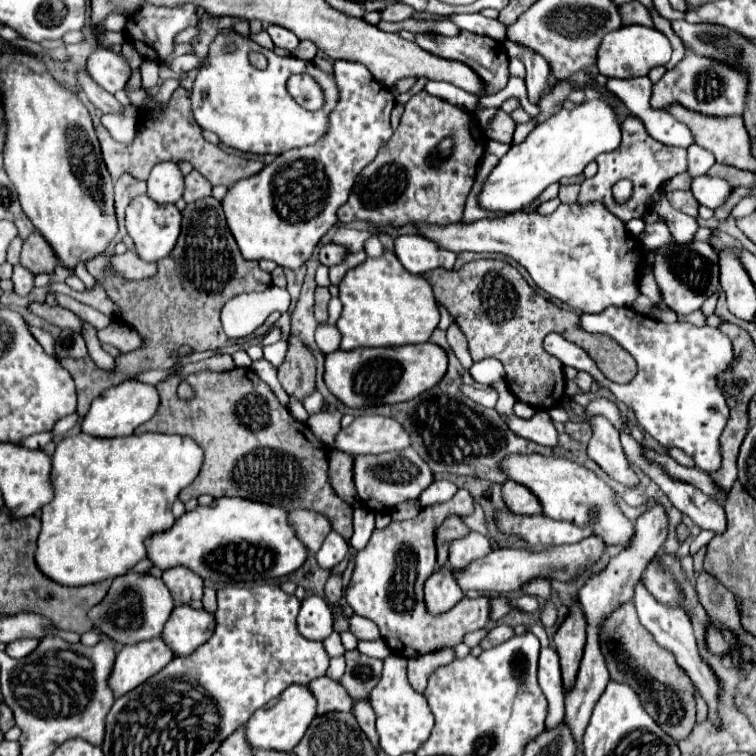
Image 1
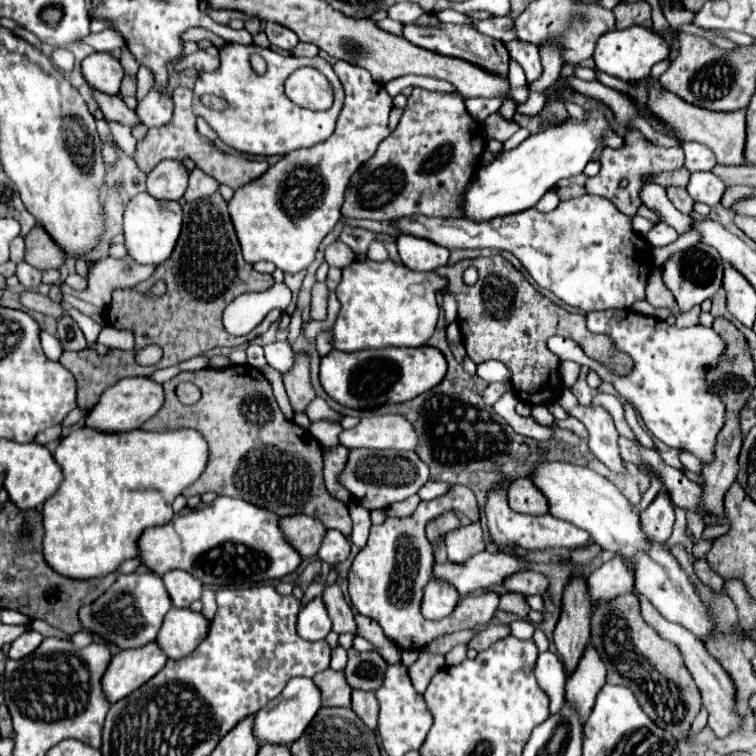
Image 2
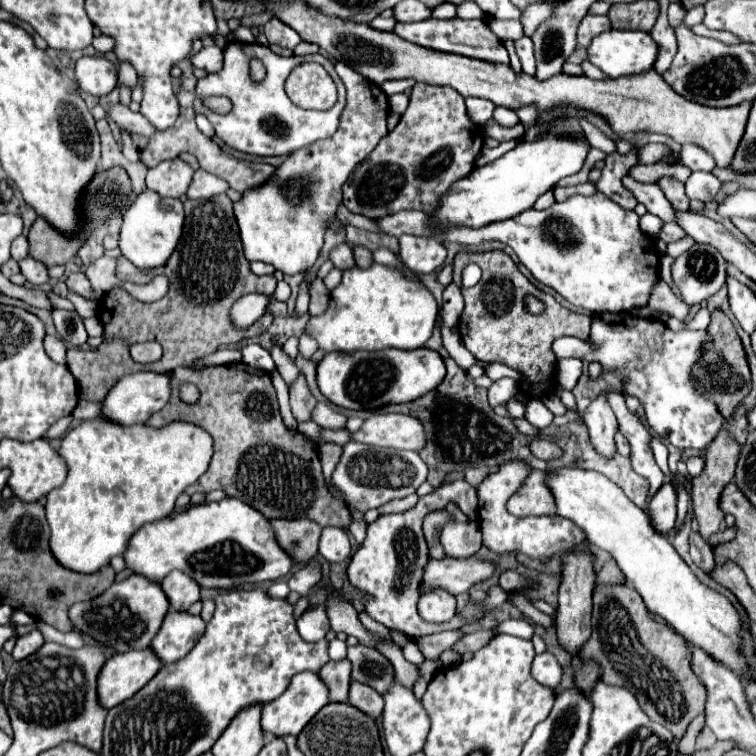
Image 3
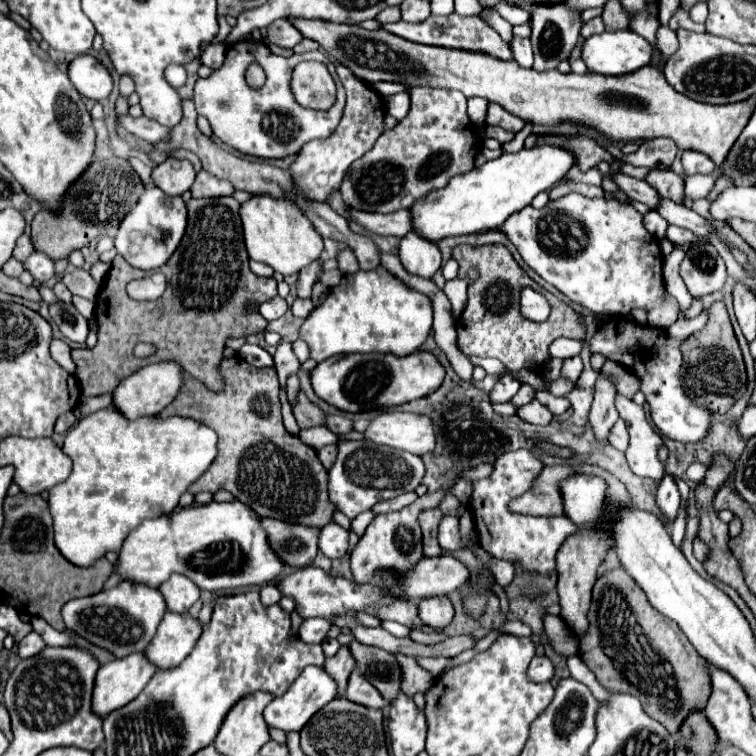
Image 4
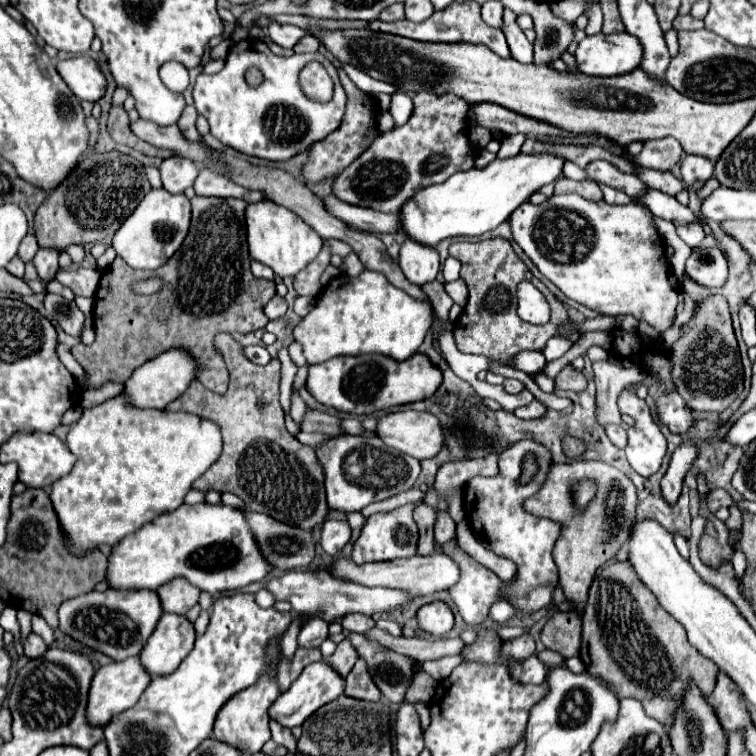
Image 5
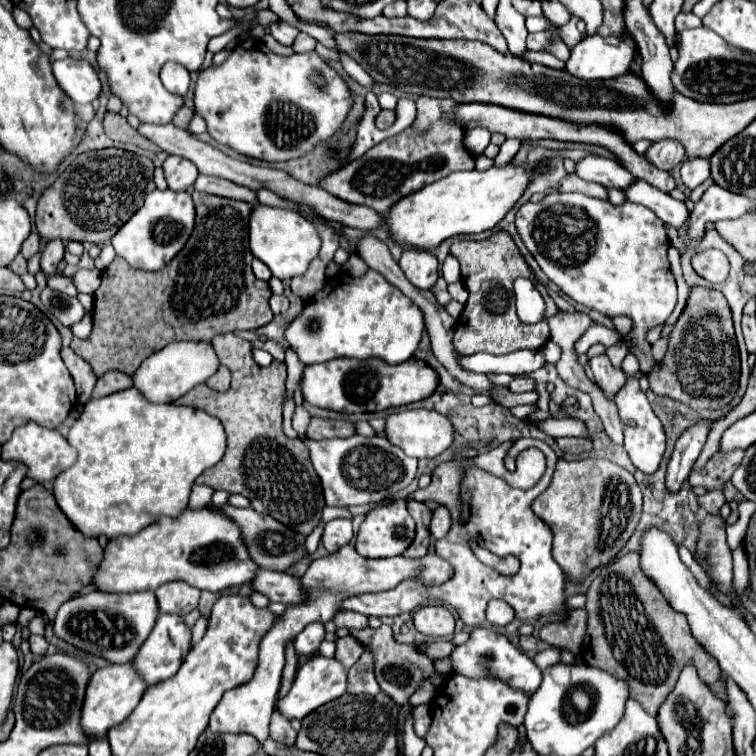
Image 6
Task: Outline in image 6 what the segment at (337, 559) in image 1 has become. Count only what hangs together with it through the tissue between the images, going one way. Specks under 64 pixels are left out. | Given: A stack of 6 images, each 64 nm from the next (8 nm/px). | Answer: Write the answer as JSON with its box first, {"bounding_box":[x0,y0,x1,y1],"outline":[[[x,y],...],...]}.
{"bounding_box":[322,518,352,554],"outline":[[[338,518],[338,520],[326,522],[324,534],[322,534],[322,544],[330,554],[340,550],[350,540],[352,540],[352,522],[350,520]]]}

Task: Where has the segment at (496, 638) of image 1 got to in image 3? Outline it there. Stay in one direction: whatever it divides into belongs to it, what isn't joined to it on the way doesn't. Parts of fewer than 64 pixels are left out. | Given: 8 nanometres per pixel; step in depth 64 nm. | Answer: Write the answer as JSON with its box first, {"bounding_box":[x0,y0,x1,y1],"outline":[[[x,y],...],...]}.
{"bounding_box":[454,630,496,654],"outline":[[[478,630],[478,632],[474,632],[474,634],[466,634],[466,636],[454,646],[454,650],[458,650],[460,654],[470,652],[470,650],[476,652],[476,650],[484,648],[494,636],[496,636],[494,630]]]}

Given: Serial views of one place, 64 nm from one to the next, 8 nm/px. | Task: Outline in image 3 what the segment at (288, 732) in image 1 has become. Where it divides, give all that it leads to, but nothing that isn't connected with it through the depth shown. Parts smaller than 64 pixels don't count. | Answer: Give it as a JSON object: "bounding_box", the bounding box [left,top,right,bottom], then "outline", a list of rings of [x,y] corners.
{"bounding_box":[260,672,328,738],"outline":[[[314,672],[296,674],[292,678],[290,686],[286,688],[286,692],[262,708],[262,718],[260,718],[262,732],[272,734],[276,738],[298,736],[302,732],[302,728],[314,718],[314,714],[326,704],[328,704],[328,688],[322,682],[322,678]]]}

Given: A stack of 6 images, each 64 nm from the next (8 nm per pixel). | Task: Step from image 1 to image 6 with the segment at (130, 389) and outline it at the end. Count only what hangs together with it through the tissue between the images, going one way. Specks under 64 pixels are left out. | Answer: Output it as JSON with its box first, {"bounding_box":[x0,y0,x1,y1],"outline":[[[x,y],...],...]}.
{"bounding_box":[132,342,220,404],"outline":[[[172,342],[166,348],[162,348],[160,352],[146,358],[140,364],[140,368],[132,374],[132,380],[134,380],[134,388],[140,390],[140,394],[148,402],[154,402],[154,404],[174,402],[180,396],[184,396],[188,390],[192,390],[194,386],[206,382],[206,378],[210,378],[212,372],[216,372],[218,364],[220,364],[220,360],[218,360],[212,344]]]}

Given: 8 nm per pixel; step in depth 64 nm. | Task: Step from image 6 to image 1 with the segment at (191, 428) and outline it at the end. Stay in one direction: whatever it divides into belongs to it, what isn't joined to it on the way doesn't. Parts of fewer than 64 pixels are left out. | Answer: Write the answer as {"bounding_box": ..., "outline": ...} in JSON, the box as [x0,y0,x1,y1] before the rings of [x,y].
{"bounding_box":[36,434,204,586],"outline":[[[86,434],[66,436],[52,456],[50,482],[54,500],[42,508],[42,530],[36,544],[36,566],[50,580],[64,586],[96,584],[122,576],[146,558],[144,540],[166,532],[174,524],[172,504],[178,492],[194,482],[202,468],[204,452],[188,436],[132,434],[124,438],[94,438]]]}

